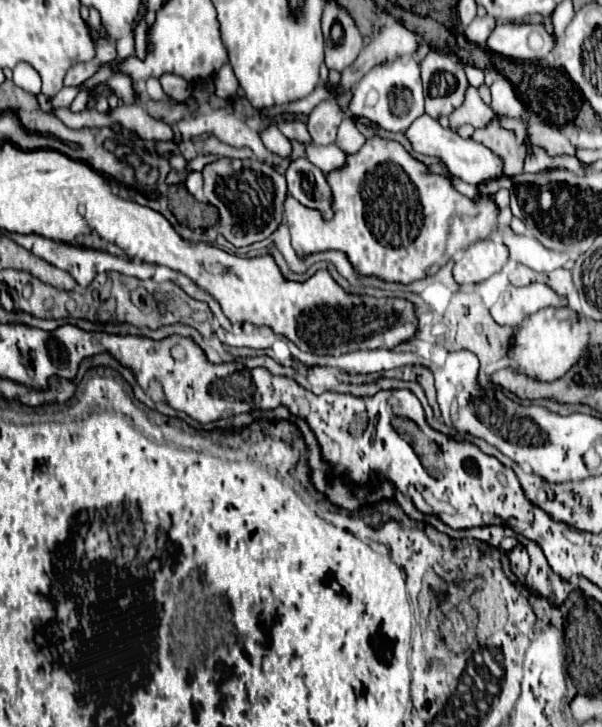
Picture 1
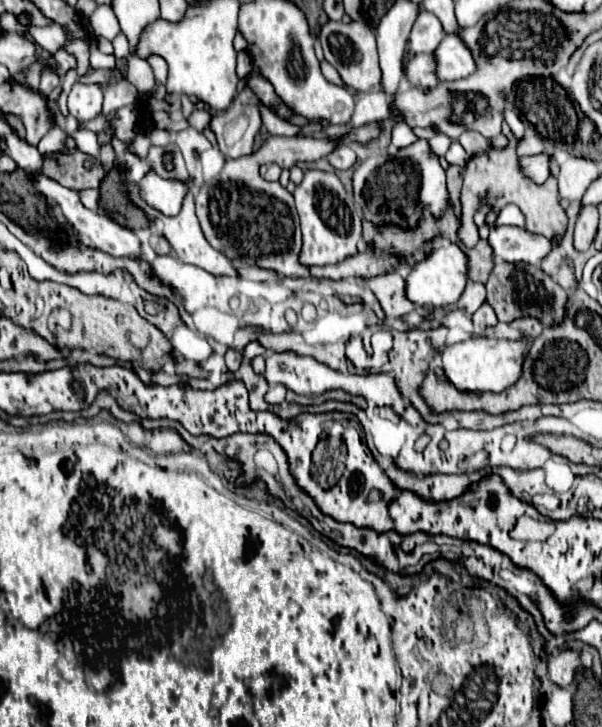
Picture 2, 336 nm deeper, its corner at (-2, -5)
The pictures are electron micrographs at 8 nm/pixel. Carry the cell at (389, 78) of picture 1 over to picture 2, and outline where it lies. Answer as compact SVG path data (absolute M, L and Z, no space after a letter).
M252 72L250 80L248 80L248 86L256 92L256 96L260 98L260 102L262 102L270 112L274 112L278 118L282 118L282 120L290 120L290 118L294 116L292 108L286 106L286 104L276 96L272 84L270 84L268 80L262 80L262 76L258 76L256 72Z

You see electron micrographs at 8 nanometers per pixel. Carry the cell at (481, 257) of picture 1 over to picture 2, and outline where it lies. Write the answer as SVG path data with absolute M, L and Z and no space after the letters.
M444 240L424 260L418 260L406 278L406 296L424 308L456 304L468 284L468 256L458 244Z

